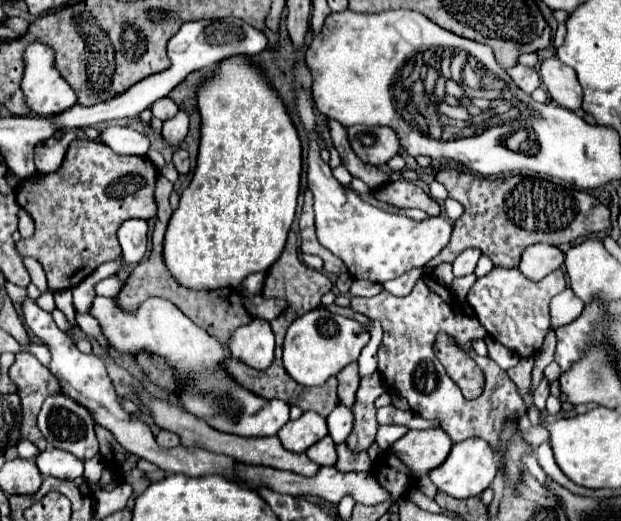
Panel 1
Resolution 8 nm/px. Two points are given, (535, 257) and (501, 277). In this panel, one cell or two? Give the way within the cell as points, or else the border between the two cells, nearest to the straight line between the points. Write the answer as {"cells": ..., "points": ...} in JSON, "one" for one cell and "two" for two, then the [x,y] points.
{"cells":"two","points":[[518,267],[524,276],[535,281],[542,280],[550,272],[560,269]]}

